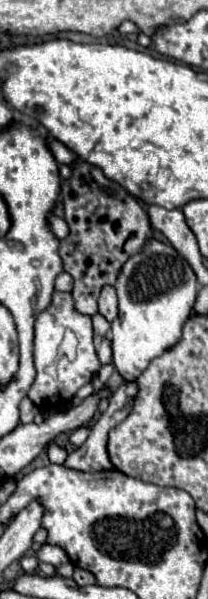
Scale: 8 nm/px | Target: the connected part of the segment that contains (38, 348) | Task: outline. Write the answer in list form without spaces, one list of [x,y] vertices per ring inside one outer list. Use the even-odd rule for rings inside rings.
[[[55,291],[51,297],[51,303],[45,311],[41,311],[35,317],[35,367],[37,377],[29,389],[29,399],[39,409],[57,409],[71,401],[71,397],[91,381],[91,377],[99,371],[101,363],[97,359],[95,347],[93,347],[93,327],[91,319],[77,313],[73,307],[71,293],[59,293]],[[65,332],[72,334],[77,339],[76,357],[69,360],[65,355],[59,355],[59,347]]]

